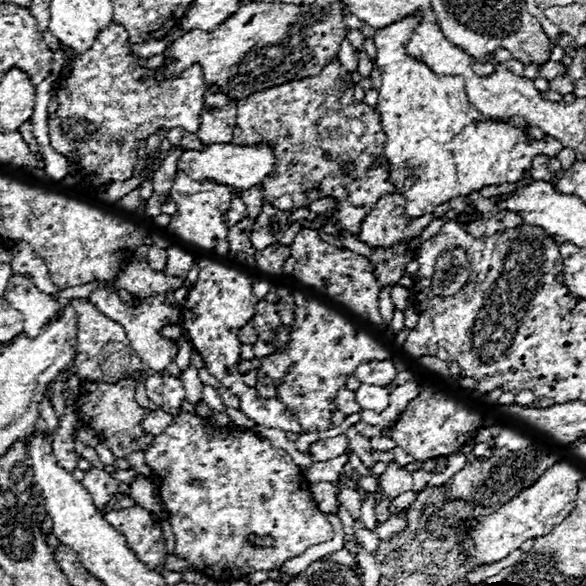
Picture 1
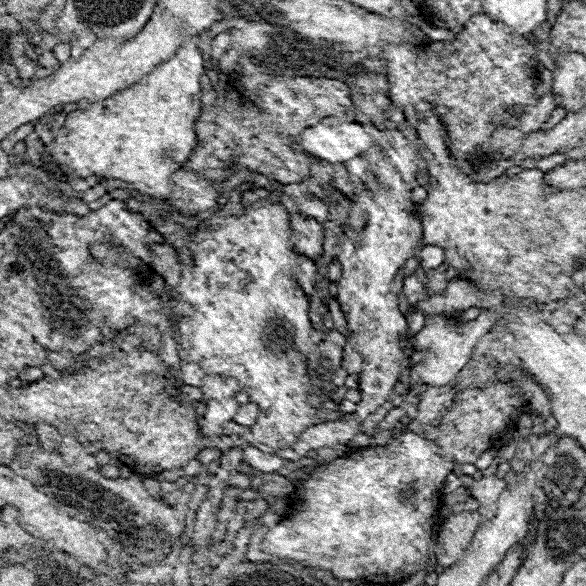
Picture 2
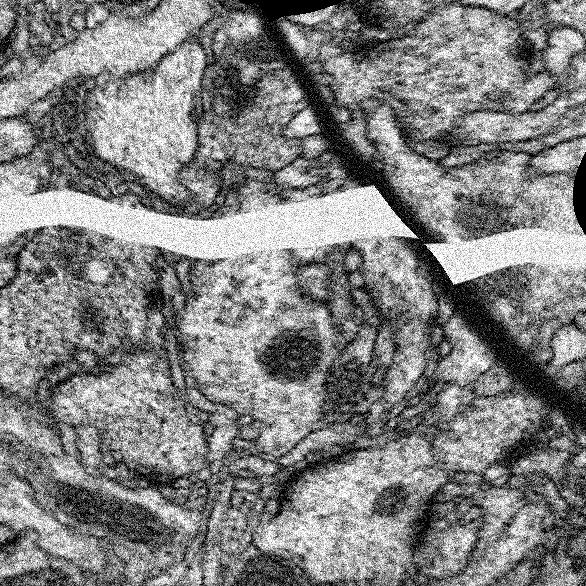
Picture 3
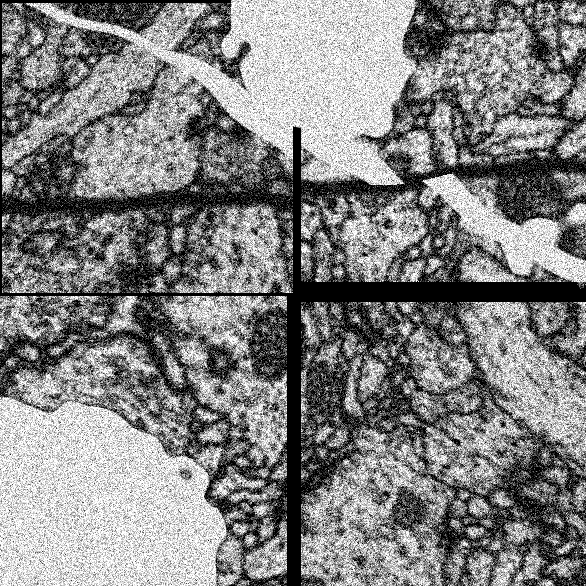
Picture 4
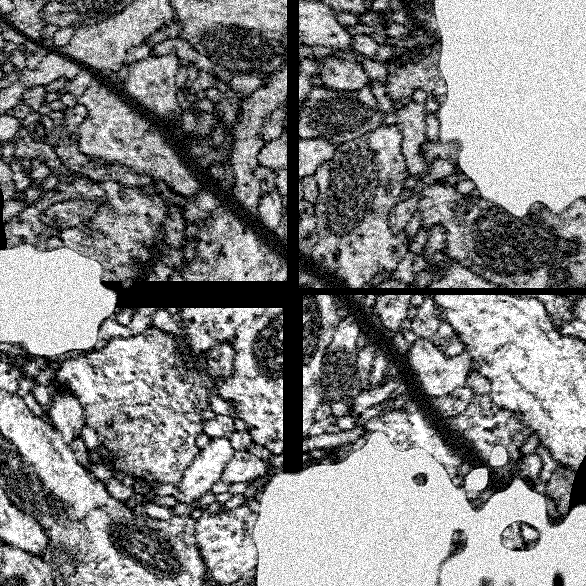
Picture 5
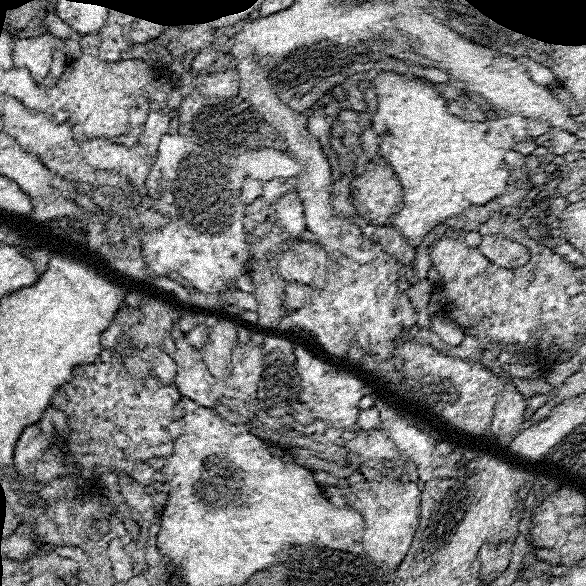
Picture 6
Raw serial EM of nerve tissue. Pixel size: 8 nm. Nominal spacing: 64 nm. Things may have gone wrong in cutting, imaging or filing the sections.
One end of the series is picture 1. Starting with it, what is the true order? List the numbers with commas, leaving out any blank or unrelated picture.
1, 2, 3, 4, 5, 6

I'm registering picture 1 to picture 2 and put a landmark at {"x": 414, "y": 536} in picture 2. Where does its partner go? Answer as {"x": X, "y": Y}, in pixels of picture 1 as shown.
{"x": 191, "y": 531}

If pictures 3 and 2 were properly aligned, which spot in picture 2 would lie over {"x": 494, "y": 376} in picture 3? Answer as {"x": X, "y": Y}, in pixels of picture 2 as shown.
{"x": 473, "y": 370}

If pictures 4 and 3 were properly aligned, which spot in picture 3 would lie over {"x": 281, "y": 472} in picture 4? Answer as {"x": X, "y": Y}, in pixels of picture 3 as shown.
{"x": 291, "y": 460}

